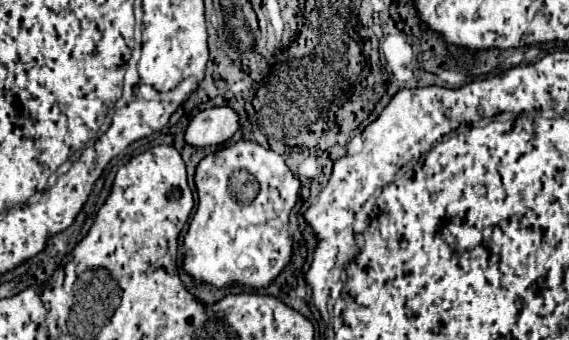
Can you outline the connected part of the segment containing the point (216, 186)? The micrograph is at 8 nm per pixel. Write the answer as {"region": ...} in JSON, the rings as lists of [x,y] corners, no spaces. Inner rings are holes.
{"region":[[[239,140],[235,144],[229,144],[229,146],[223,146],[211,154],[207,154],[199,164],[197,164],[197,170],[195,170],[195,188],[197,188],[197,196],[199,196],[199,202],[197,202],[197,210],[195,210],[195,216],[189,224],[189,230],[185,234],[185,248],[189,250],[189,256],[185,256],[185,272],[191,274],[197,282],[207,282],[207,284],[215,284],[215,286],[227,286],[227,284],[245,284],[249,288],[263,288],[267,286],[283,268],[285,264],[289,262],[291,258],[291,246],[293,246],[293,240],[291,240],[291,234],[289,234],[289,212],[291,208],[295,206],[297,198],[299,198],[299,178],[285,166],[285,160],[275,154],[273,150],[267,150],[263,148],[261,144],[257,142],[249,142],[249,140]]]}

